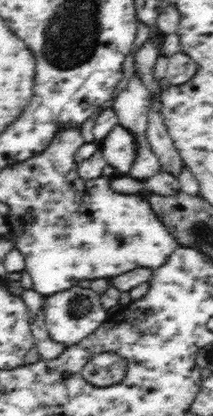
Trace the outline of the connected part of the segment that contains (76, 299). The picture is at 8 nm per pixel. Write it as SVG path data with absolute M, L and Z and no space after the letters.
M77 285L68 288L66 291L45 296L42 310L48 335L55 342L66 347L76 345L76 343L94 333L108 316L107 310L102 308L100 294L92 291L92 288Z

